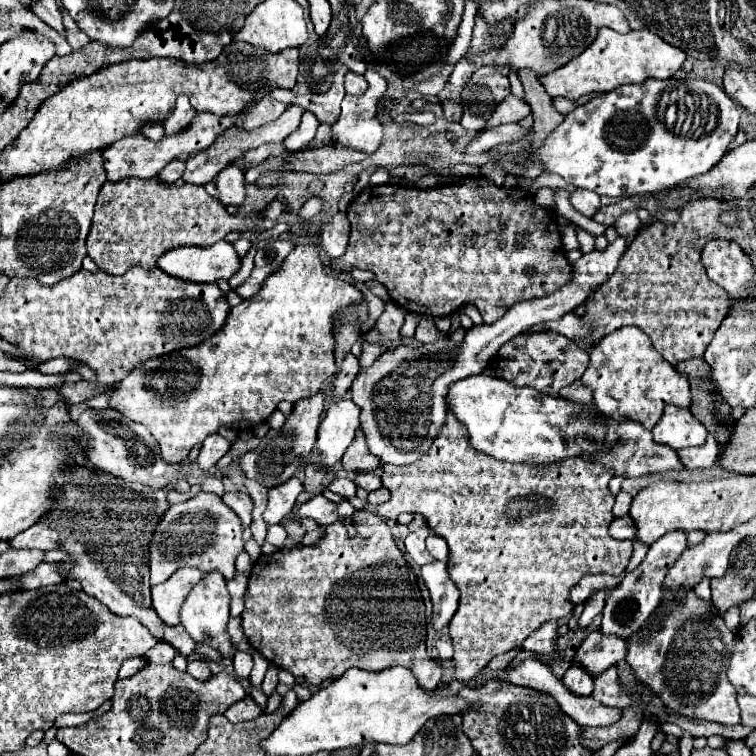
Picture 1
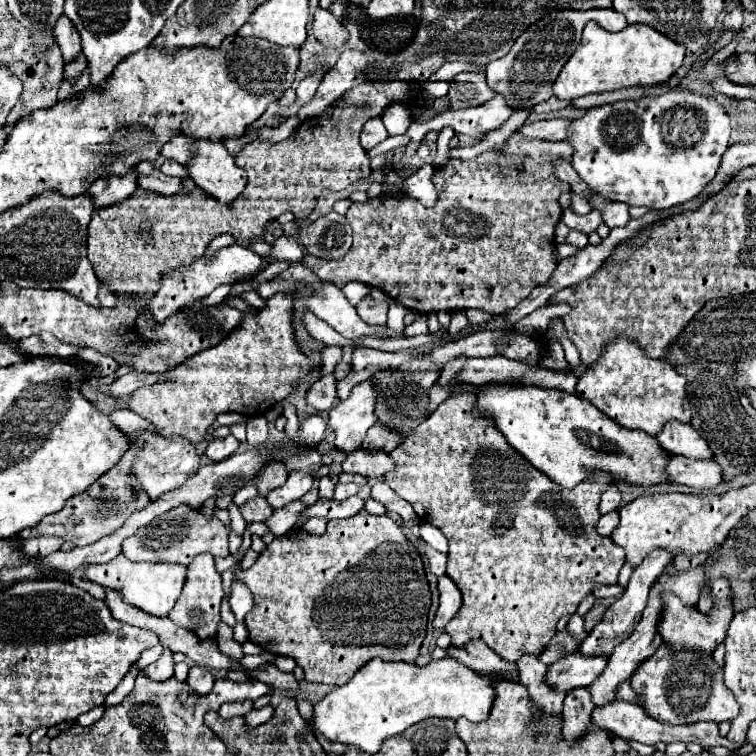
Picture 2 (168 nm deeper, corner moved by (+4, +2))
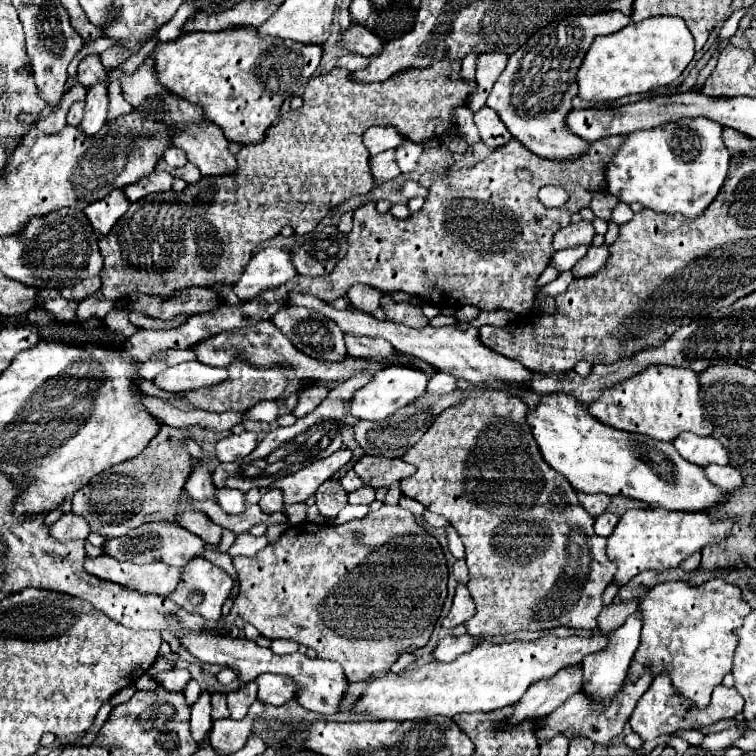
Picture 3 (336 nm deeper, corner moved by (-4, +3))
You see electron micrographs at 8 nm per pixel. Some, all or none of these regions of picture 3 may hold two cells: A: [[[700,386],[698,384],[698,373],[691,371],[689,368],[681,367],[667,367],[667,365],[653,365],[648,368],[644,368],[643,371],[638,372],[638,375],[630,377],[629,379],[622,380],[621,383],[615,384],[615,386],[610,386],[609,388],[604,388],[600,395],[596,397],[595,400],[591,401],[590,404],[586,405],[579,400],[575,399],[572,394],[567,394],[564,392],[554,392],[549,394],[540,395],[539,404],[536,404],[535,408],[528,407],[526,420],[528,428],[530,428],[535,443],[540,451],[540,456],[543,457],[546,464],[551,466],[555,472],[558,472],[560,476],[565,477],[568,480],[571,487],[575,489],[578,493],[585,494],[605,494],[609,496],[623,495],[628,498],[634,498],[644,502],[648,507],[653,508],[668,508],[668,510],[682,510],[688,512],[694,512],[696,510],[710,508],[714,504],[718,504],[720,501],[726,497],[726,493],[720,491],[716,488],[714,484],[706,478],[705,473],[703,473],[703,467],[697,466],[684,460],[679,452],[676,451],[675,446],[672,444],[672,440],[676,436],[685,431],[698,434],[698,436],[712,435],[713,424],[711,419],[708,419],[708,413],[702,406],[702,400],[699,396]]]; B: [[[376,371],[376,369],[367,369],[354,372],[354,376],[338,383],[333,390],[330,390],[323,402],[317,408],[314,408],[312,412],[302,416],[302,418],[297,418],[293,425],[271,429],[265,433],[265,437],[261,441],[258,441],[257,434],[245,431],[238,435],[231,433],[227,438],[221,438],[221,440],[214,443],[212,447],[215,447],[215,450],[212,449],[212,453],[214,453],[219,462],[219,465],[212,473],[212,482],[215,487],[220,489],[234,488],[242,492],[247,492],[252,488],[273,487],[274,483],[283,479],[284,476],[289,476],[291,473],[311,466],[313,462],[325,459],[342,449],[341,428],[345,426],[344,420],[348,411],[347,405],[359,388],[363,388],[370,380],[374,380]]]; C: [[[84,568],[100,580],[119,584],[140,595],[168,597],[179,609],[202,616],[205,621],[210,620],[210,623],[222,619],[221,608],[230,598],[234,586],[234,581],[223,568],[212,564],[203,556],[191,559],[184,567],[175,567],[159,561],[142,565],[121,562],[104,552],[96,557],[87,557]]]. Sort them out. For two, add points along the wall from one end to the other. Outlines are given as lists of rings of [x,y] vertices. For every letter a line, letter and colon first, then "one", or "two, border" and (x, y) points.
A: two, border (588, 405), (587, 409), (609, 426), (627, 431), (646, 433), (656, 439), (671, 442)
B: two, border (258, 441), (250, 452), (239, 461), (219, 463)
C: two, border (183, 567), (177, 586), (167, 596)

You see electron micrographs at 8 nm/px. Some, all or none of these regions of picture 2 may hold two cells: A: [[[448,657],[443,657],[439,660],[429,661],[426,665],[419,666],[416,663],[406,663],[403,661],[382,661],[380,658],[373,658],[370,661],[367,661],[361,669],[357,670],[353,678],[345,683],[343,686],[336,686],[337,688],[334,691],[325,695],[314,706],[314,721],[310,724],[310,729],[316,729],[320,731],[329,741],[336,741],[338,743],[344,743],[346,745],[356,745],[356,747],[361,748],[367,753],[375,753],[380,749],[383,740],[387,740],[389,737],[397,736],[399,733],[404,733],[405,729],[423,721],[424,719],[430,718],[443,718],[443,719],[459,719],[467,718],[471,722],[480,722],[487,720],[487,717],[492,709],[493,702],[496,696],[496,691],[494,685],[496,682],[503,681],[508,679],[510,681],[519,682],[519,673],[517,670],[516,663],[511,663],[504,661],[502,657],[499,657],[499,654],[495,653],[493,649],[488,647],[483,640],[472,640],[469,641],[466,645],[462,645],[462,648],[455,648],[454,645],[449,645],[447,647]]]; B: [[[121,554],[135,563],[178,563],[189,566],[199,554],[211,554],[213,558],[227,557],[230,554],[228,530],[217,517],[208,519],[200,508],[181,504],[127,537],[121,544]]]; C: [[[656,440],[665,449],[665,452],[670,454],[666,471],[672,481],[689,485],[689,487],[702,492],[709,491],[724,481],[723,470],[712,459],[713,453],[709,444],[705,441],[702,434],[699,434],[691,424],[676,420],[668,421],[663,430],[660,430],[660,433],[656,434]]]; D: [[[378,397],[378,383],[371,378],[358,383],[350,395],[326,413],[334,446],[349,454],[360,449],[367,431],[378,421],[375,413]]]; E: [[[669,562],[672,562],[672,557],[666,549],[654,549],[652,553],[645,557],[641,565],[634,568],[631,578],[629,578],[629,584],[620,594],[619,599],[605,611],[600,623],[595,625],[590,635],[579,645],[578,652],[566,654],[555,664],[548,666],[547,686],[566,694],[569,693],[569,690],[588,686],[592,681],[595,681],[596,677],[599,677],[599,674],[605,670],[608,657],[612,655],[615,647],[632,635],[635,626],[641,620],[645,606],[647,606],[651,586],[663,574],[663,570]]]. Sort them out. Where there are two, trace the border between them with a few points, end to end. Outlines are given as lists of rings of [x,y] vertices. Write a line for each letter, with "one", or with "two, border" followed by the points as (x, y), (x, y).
A: two, border (448, 656), (458, 659), (476, 671), (484, 673), (495, 671), (505, 678)
B: one
C: two, border (670, 455), (676, 454), (690, 458), (711, 459)
D: one
E: two, border (578, 652), (585, 656), (604, 656), (607, 658)

